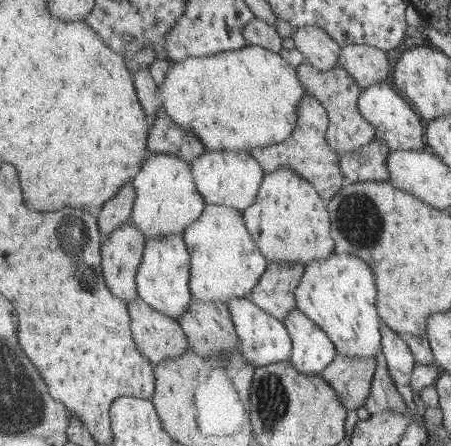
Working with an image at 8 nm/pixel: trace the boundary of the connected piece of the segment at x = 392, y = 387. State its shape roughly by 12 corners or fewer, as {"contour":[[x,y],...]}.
{"contour":[[377,354],[377,370],[365,408],[408,411],[390,374],[385,354]]}

